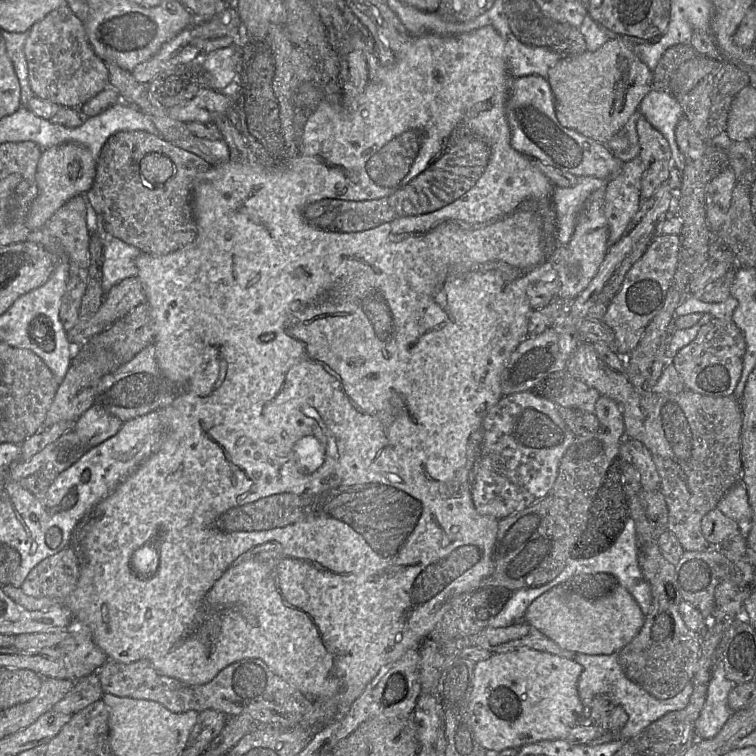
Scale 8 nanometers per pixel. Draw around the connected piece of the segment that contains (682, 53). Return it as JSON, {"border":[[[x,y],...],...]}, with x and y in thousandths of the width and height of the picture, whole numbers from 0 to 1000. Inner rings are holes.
{"border":[[[896,58],[884,63],[862,94],[861,116],[882,118],[901,138],[903,153],[893,171],[893,185],[906,212],[922,212],[933,200],[934,188],[959,176],[967,138],[974,126],[992,111],[987,87],[958,78],[943,78],[923,71],[913,58]]]}

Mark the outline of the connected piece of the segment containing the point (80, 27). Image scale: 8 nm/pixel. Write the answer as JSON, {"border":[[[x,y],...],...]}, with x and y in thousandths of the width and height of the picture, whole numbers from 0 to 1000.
{"border":[[[87,7],[42,34],[33,58],[33,74],[44,123],[79,140],[104,143],[144,114],[140,83],[119,61],[111,30]]]}

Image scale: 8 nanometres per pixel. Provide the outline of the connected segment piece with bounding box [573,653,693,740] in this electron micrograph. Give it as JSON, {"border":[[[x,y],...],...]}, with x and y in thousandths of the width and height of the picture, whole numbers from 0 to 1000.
{"border":[[[762,864],[758,873],[770,881],[763,911],[772,938],[779,937],[783,926],[791,919],[802,919],[812,933],[820,933],[831,946],[831,952],[819,974],[812,978],[831,979],[847,970],[862,955],[884,942],[905,938],[917,914],[915,901],[910,902],[894,921],[873,926],[858,918],[840,902],[832,899],[817,874],[816,864],[807,866],[778,866]]]}

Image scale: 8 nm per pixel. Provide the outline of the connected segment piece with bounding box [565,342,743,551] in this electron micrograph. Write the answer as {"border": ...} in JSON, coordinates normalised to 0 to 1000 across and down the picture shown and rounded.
{"border":[[[766,452],[747,488],[758,499],[808,526],[823,541],[828,578],[847,583],[861,599],[874,632],[882,672],[882,701],[893,708],[905,729],[942,725],[927,702],[929,685],[948,671],[955,657],[981,631],[979,529],[944,525],[911,516],[899,520],[847,522],[825,493],[806,487],[779,452]]]}

